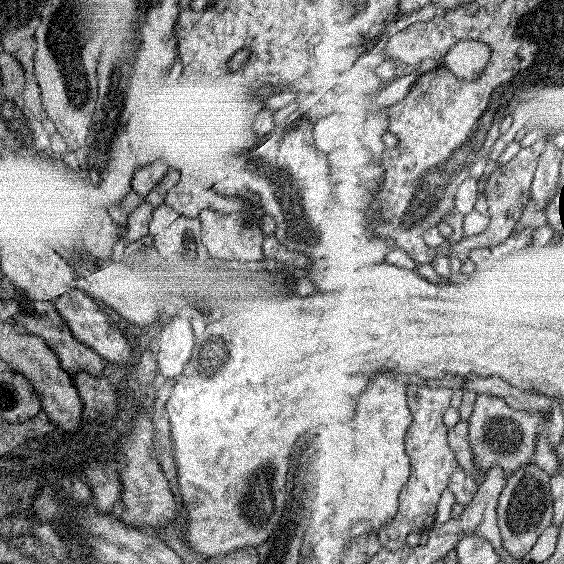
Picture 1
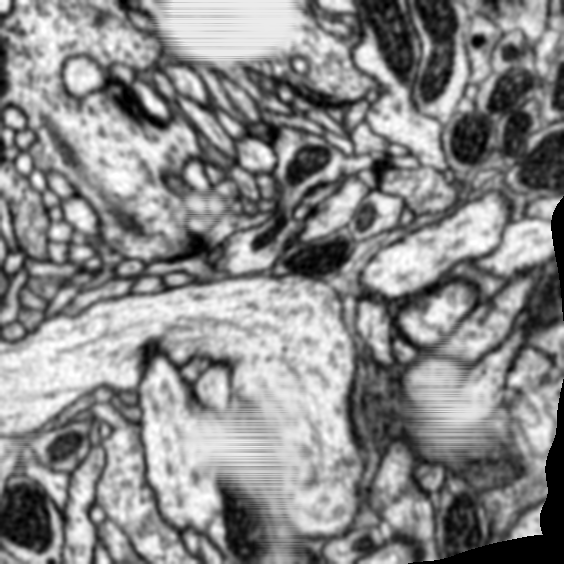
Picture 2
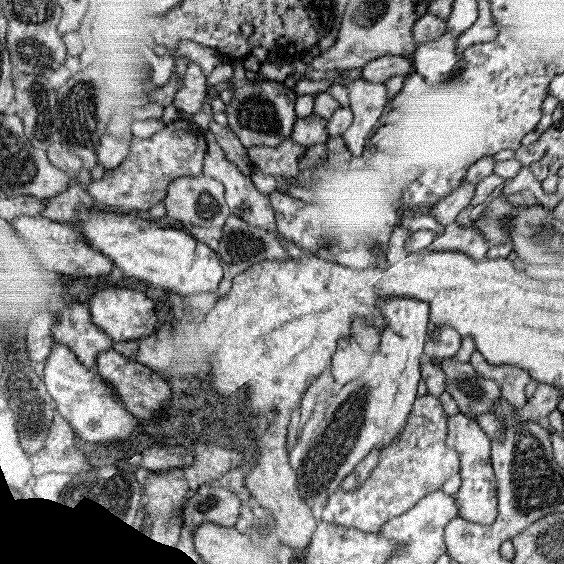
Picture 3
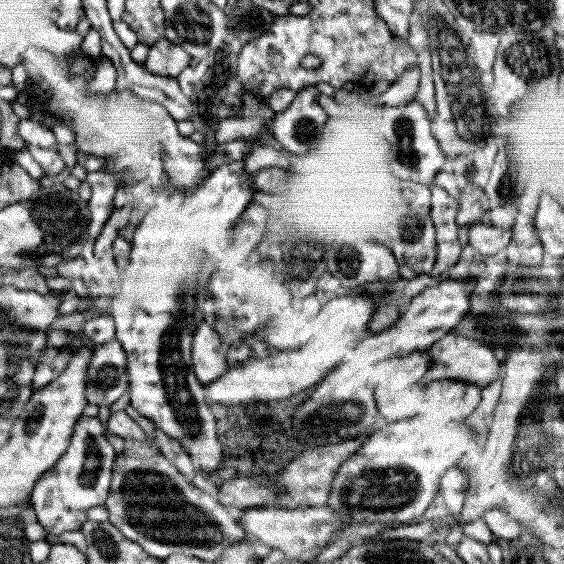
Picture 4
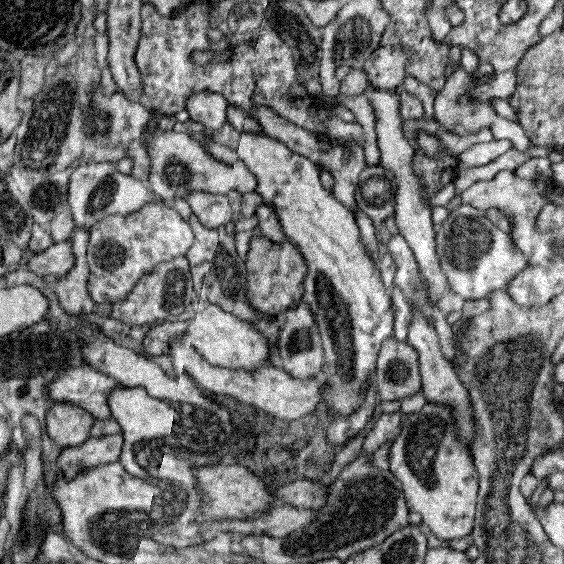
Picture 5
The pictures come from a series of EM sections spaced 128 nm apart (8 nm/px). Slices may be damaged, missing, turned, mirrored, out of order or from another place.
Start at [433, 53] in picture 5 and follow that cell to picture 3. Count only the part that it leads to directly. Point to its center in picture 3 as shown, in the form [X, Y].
[441, 8]

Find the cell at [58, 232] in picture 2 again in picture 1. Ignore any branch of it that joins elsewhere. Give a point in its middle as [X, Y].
[467, 198]

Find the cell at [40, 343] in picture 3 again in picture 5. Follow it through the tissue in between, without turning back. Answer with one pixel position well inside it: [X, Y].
[88, 390]

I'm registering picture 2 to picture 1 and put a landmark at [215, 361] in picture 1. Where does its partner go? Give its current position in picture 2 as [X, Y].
[324, 318]

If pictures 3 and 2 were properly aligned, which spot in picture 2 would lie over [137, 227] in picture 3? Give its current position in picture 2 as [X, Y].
[425, 238]

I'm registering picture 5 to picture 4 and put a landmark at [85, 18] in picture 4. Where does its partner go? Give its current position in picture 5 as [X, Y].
[458, 32]

